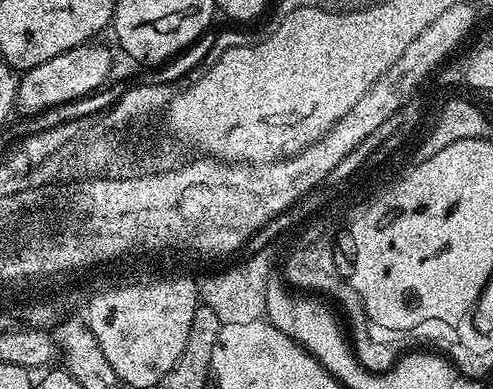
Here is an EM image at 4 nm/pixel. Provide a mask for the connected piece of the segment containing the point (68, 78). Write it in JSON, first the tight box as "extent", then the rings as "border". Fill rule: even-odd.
{"extent":[17,43,114,115],"border":[[[98,43],[77,45],[75,49],[48,59],[48,63],[40,63],[25,70],[18,77],[17,108],[23,109],[23,114],[33,115],[43,113],[48,107],[56,107],[65,101],[75,101],[89,93],[99,92],[114,69],[114,57],[104,46],[94,44]]]}

